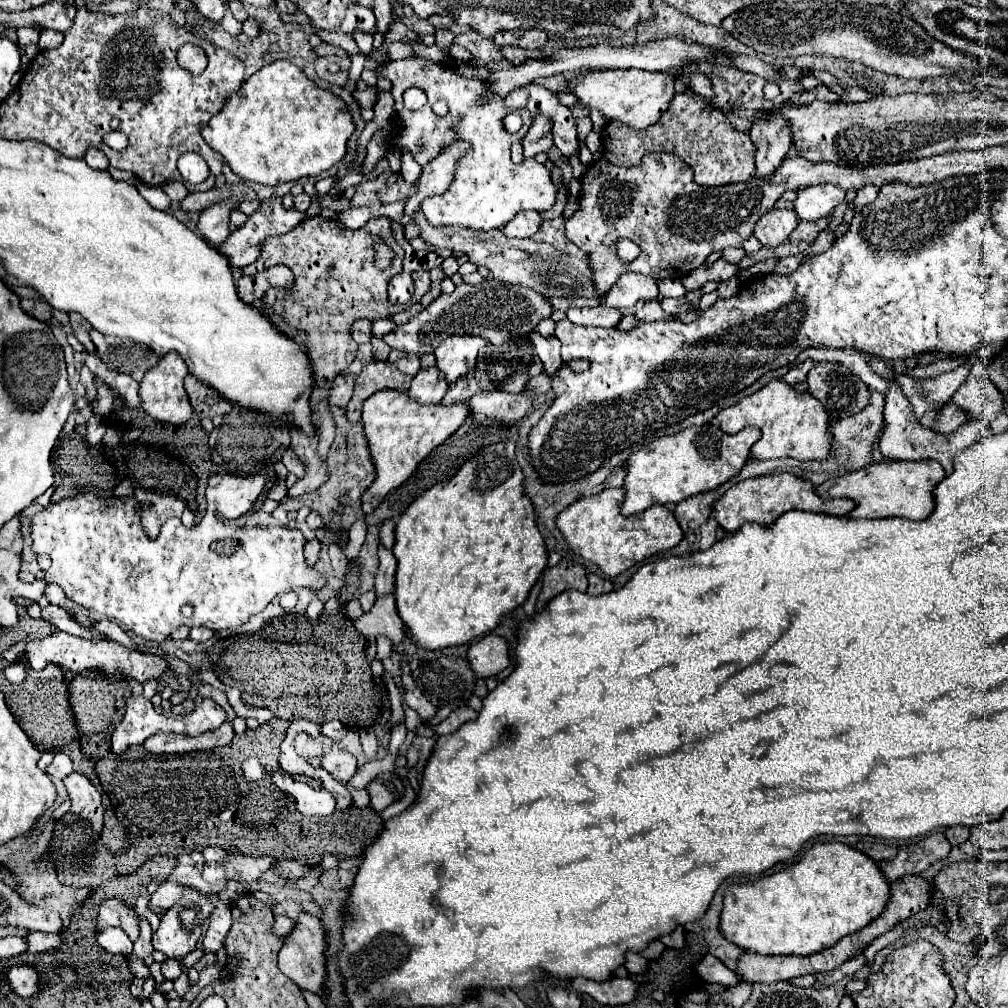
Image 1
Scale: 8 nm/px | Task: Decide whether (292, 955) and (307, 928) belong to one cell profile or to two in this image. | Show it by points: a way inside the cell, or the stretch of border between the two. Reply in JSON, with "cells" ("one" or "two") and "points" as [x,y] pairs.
{"cells":"one","points":[[294,940]]}

